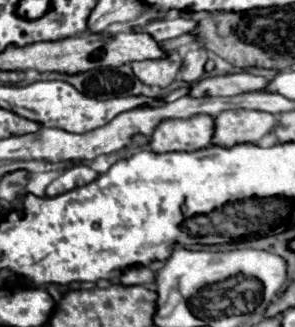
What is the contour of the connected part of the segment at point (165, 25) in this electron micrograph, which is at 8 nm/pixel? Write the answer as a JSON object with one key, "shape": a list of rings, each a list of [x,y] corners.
{"shape":[[[161,18],[161,20],[151,20],[145,26],[135,26],[135,30],[147,32],[151,38],[155,38],[159,42],[159,40],[167,40],[167,38],[175,38],[175,36],[191,32],[195,28],[195,24],[197,22],[193,18],[175,18],[175,20]]]}

